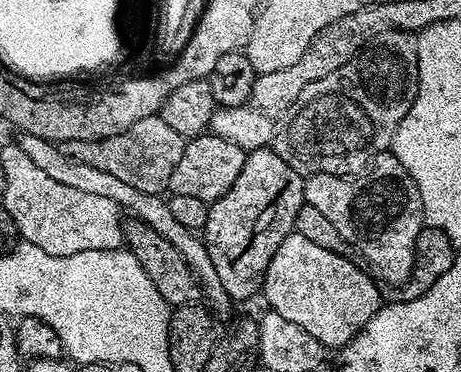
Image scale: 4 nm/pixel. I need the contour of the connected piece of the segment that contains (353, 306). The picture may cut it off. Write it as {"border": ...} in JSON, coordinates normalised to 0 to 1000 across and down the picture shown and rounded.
{"border":[[[636,621],[627,637],[612,642],[612,664],[594,675],[594,696],[586,696],[586,718],[577,718],[573,731],[568,798],[581,806],[579,828],[612,847],[612,858],[655,879],[655,890],[681,901],[681,911],[690,911],[690,922],[698,922],[705,941],[744,938],[751,922],[759,922],[759,911],[777,901],[777,890],[785,890],[785,879],[794,879],[794,868],[803,868],[803,858],[829,817],[826,769],[811,753],[809,737],[787,734],[759,694],[761,688],[744,680],[707,675],[707,664],[690,664],[690,653],[679,653]]]}

